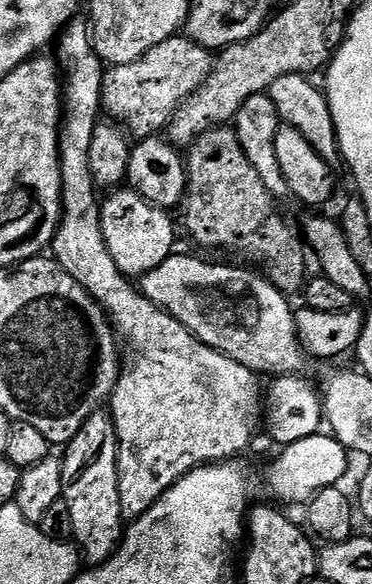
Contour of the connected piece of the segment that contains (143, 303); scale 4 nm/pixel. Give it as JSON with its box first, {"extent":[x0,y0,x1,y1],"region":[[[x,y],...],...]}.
{"extent":[51,17,263,521],"region":[[[81,17],[72,19],[71,22],[65,26],[64,31],[61,32],[55,43],[58,55],[56,55],[56,58],[63,68],[63,122],[59,136],[59,146],[61,149],[61,224],[57,227],[57,235],[53,238],[51,244],[51,255],[66,273],[71,277],[75,277],[75,281],[79,281],[79,285],[83,285],[83,289],[87,289],[89,296],[91,296],[91,298],[104,309],[105,314],[109,316],[109,322],[113,324],[114,332],[123,340],[124,346],[125,343],[129,346],[130,355],[127,355],[127,362],[124,364],[121,376],[117,382],[117,387],[113,390],[113,397],[109,400],[107,407],[112,414],[115,433],[117,434],[117,468],[119,469],[119,505],[121,506],[121,517],[122,520],[132,521],[138,519],[143,513],[147,513],[147,509],[151,509],[151,505],[155,505],[155,501],[159,501],[159,497],[163,497],[163,493],[167,493],[167,489],[171,489],[175,486],[187,472],[195,470],[196,467],[204,467],[211,463],[236,460],[238,458],[237,454],[239,454],[240,451],[248,449],[249,442],[252,441],[253,434],[256,433],[257,427],[259,431],[263,423],[263,387],[257,384],[257,382],[259,382],[259,376],[256,371],[239,365],[239,361],[235,361],[231,357],[227,357],[223,353],[211,349],[203,341],[199,341],[175,317],[168,315],[162,307],[155,305],[146,295],[141,294],[140,290],[135,286],[134,280],[130,278],[130,276],[124,275],[119,269],[119,265],[115,265],[111,253],[107,249],[107,241],[103,237],[103,225],[101,224],[99,189],[94,185],[93,178],[91,177],[91,137],[95,137],[95,129],[98,123],[102,122],[103,119],[101,93],[105,89],[107,67],[98,57],[97,50],[93,47],[90,24],[86,22],[86,20],[84,23],[83,19],[84,18]]]}

